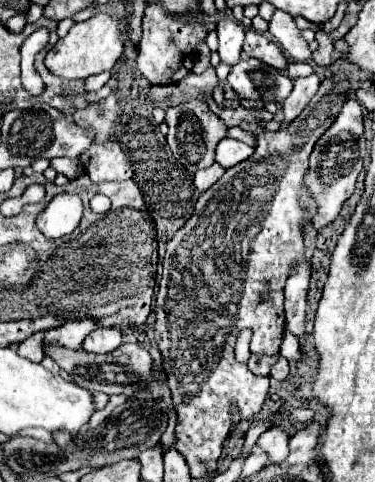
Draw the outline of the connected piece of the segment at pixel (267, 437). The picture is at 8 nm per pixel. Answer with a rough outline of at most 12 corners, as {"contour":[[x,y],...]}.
{"contour":[[269,428],[257,446],[267,462],[277,464],[289,454],[287,436],[281,428]]}

